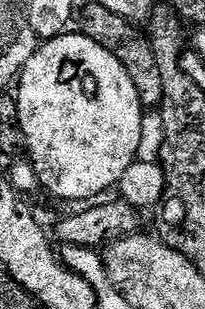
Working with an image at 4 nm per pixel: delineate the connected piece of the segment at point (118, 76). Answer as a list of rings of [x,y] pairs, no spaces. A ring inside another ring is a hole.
[[[78,31],[62,33],[44,41],[19,74],[19,118],[25,131],[27,153],[35,164],[40,183],[63,201],[87,203],[95,199],[90,197],[106,189],[114,190],[121,175],[125,175],[137,160],[145,110],[139,102],[137,87],[133,87],[133,79],[129,79],[129,71],[125,71],[122,63],[108,49],[93,43],[93,39]]]

